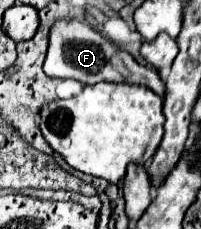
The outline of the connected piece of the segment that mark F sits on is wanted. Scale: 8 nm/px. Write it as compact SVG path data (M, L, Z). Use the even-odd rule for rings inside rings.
M58 21L50 29L50 47L48 55L44 61L44 73L50 77L60 77L60 79L78 79L84 81L86 85L98 83L98 81L114 81L114 83L138 83L150 87L154 93L164 97L164 81L160 73L154 67L144 67L136 63L136 59L118 49L114 43L98 35L90 25L82 21Z

